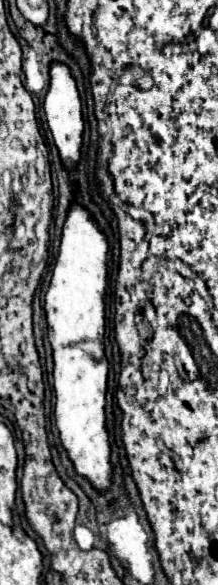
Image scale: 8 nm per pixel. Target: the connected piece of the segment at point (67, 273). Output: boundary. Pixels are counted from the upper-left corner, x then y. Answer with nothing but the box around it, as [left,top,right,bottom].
[45,204,111,490]

